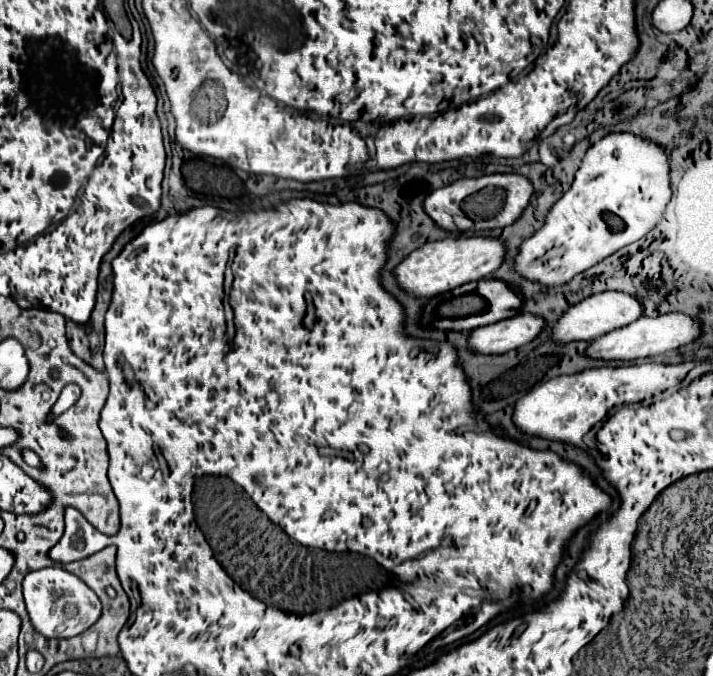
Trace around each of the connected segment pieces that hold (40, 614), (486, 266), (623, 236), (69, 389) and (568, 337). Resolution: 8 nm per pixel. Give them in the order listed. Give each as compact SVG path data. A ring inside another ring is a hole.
M60 565L28 573L22 587L24 587L24 599L26 599L30 621L34 629L42 633L44 637L64 637L66 639L66 637L80 635L82 631L92 627L92 623L96 623L100 617L100 599L96 597L96 593L90 591L90 587L80 577L62 569ZM66 605L74 605L78 609L74 617L64 615Z
M446 237L412 251L402 263L396 265L394 277L404 293L416 299L428 299L440 293L448 293L464 283L488 277L494 269L500 267L504 251L504 243L494 237Z
M608 133L588 149L570 191L554 203L544 225L522 241L512 269L520 277L544 287L558 287L618 249L638 241L654 229L670 201L668 173L668 151L662 151L662 147L638 139L632 133ZM604 211L618 215L626 223L626 229L618 233L610 231L610 227L598 219Z
M66 385L64 391L60 393L58 401L54 403L54 407L50 409L50 415L48 415L48 421L54 421L58 415L62 415L68 407L72 407L80 397L80 387L78 385Z
M604 291L604 293L592 295L592 297L576 303L576 305L572 305L570 309L566 309L564 315L552 327L552 339L554 339L554 343L592 341L598 335L614 331L616 327L630 325L640 315L642 315L642 305L638 303L638 299L634 299L634 297L626 295L626 293L620 293L620 291Z

